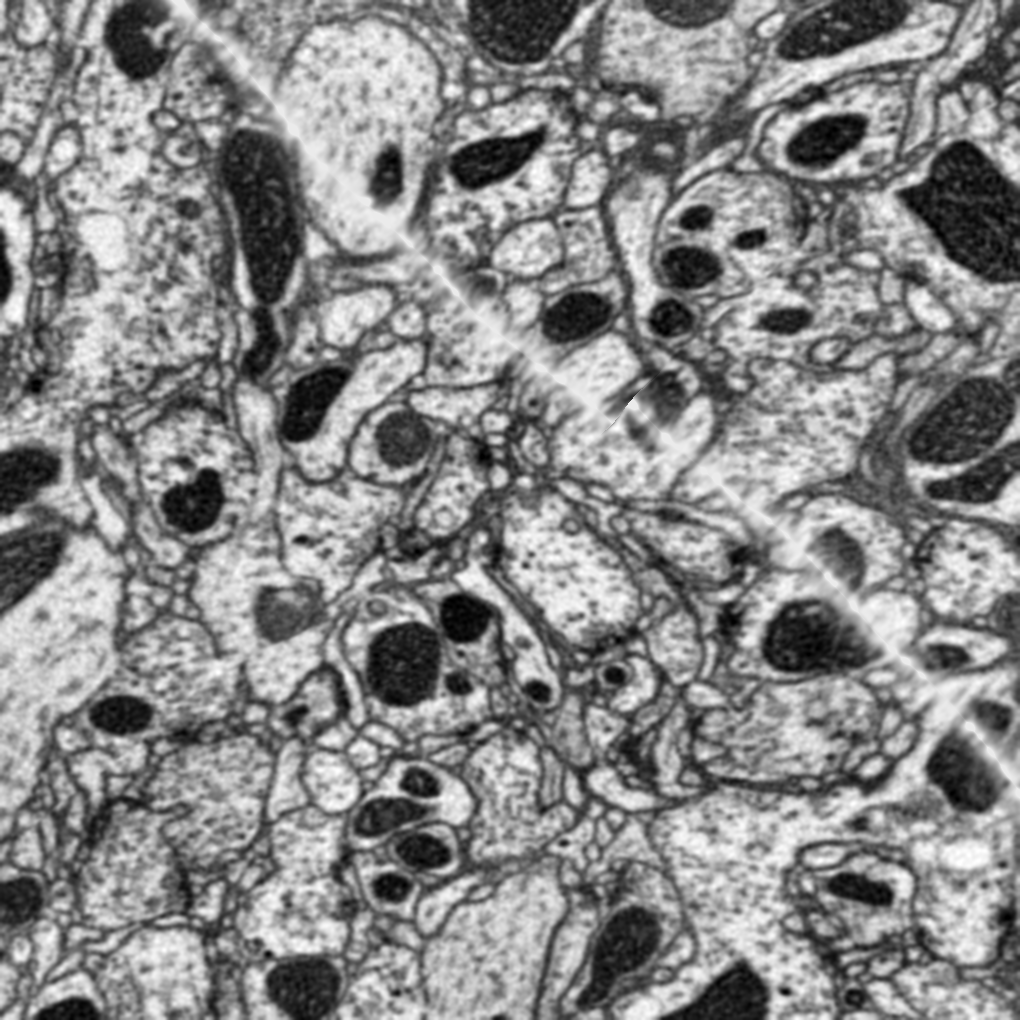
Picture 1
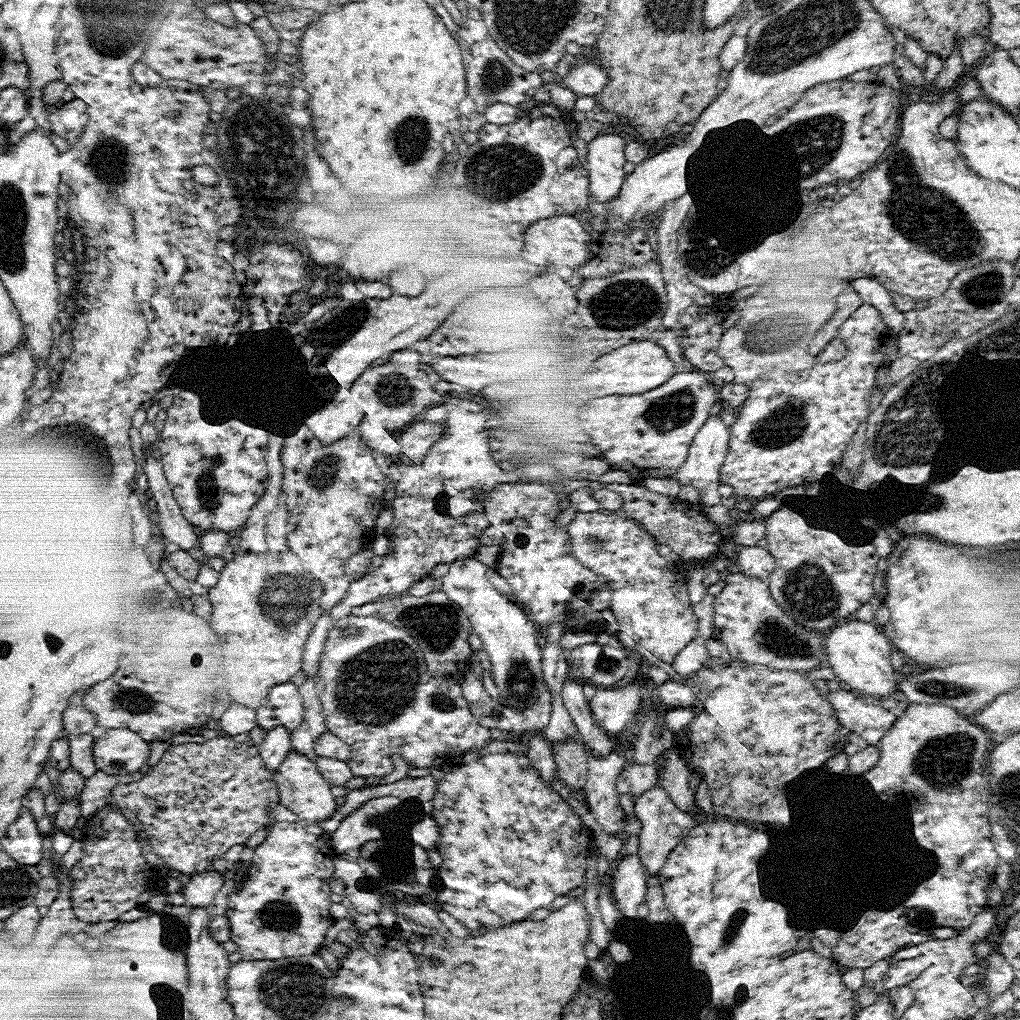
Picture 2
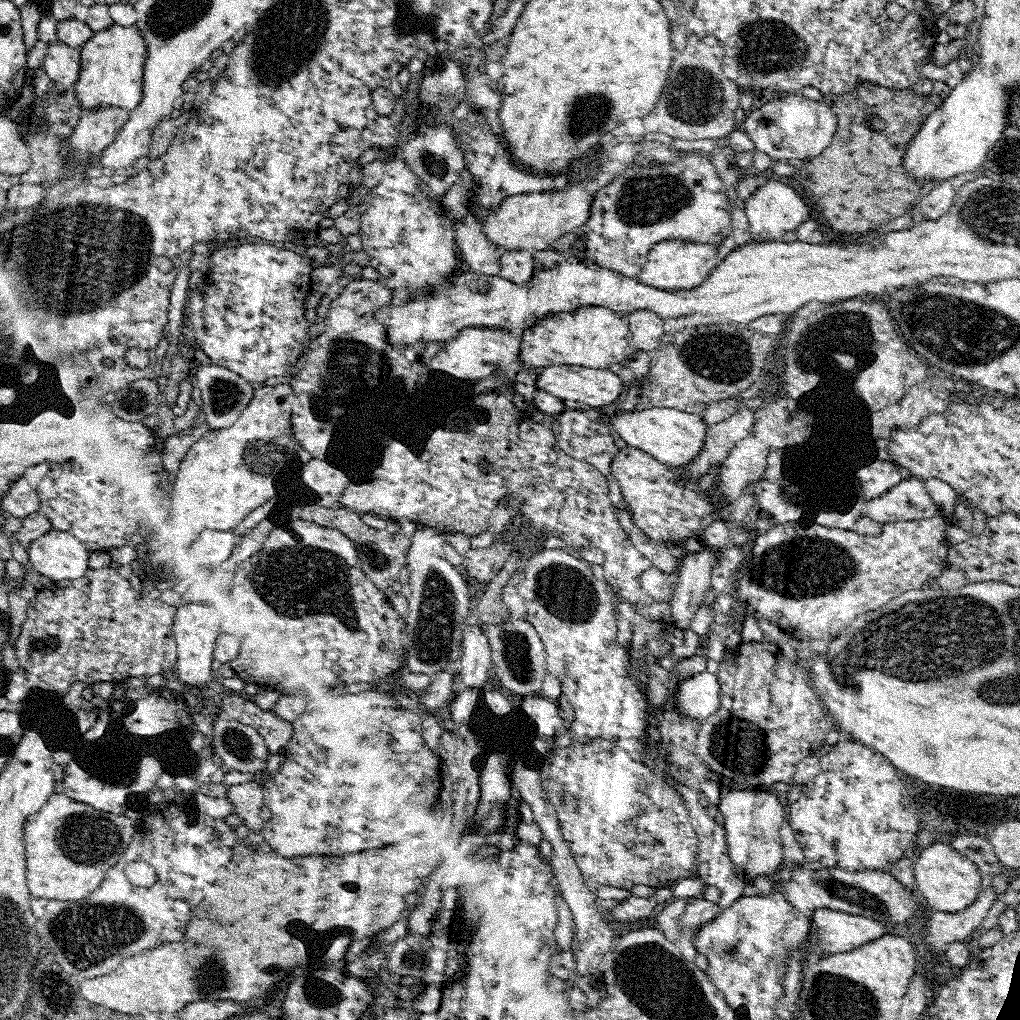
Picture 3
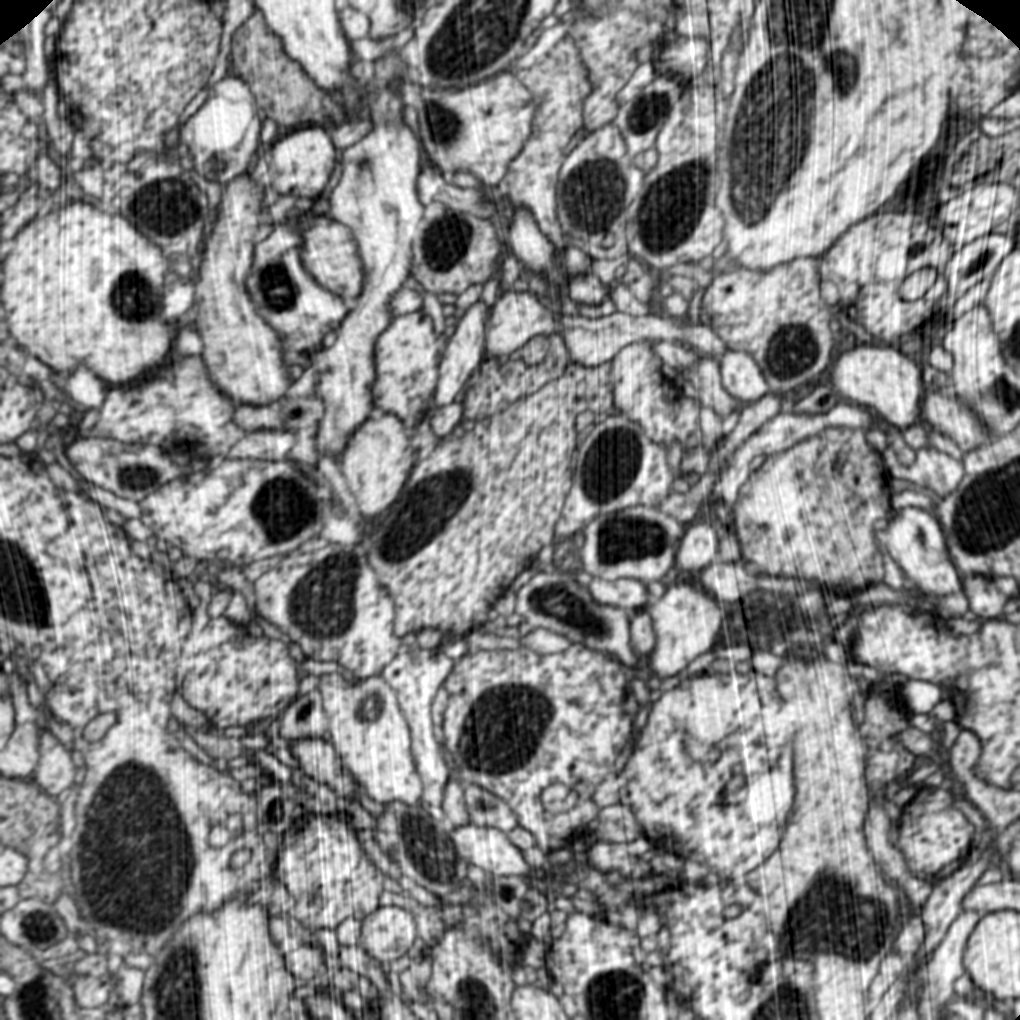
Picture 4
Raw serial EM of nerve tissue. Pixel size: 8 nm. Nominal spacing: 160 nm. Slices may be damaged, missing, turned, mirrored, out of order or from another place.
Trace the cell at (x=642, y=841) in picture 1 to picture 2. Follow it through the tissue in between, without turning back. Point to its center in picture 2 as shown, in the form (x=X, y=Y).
(x=661, y=826)

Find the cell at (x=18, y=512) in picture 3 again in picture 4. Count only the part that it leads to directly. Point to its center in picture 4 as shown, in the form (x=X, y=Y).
(x=302, y=963)

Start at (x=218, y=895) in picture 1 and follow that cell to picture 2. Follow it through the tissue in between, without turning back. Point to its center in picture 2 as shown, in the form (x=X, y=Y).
(x=199, y=893)

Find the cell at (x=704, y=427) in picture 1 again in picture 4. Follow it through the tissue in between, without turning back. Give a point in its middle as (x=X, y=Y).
(x=671, y=354)

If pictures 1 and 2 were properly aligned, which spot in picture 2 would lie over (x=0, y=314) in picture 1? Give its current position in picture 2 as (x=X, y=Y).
(x=26, y=300)

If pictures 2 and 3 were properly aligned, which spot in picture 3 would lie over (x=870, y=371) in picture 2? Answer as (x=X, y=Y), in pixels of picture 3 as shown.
(x=901, y=576)

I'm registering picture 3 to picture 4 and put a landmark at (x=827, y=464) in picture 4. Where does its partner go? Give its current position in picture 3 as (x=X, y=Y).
(x=652, y=822)

